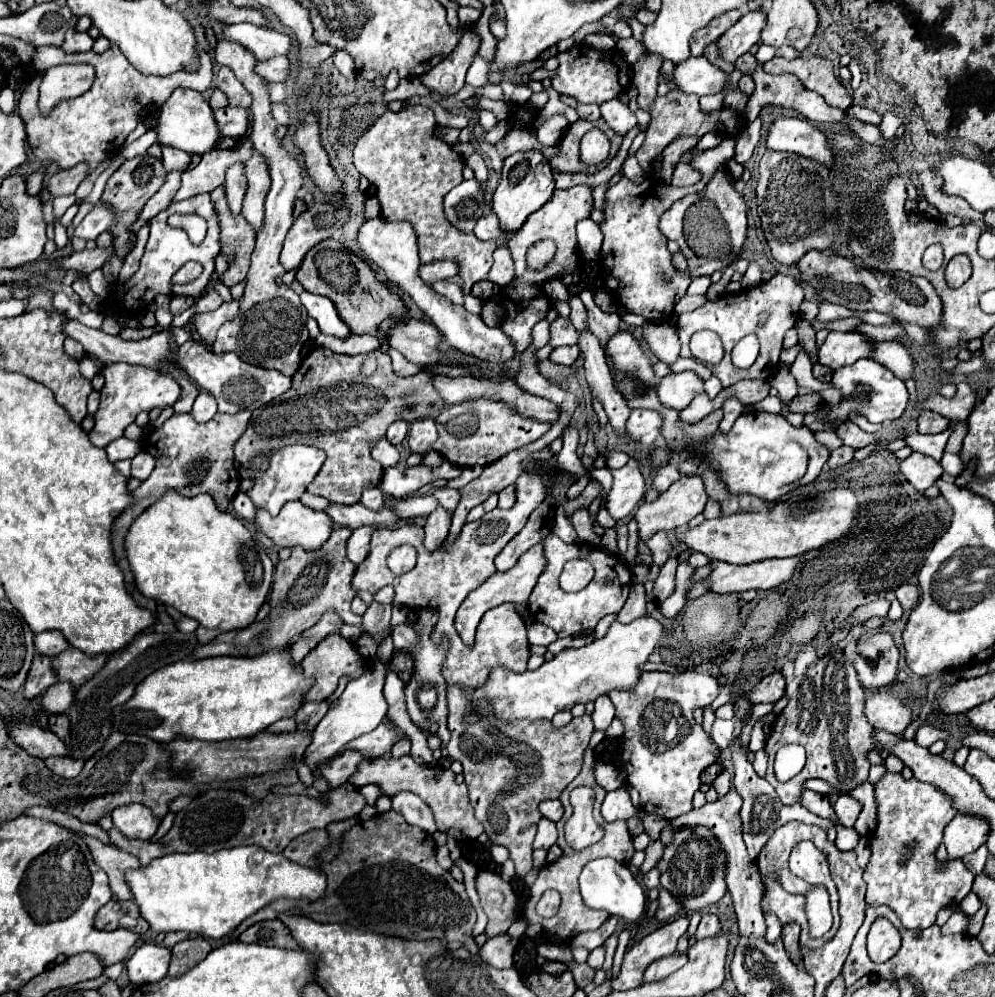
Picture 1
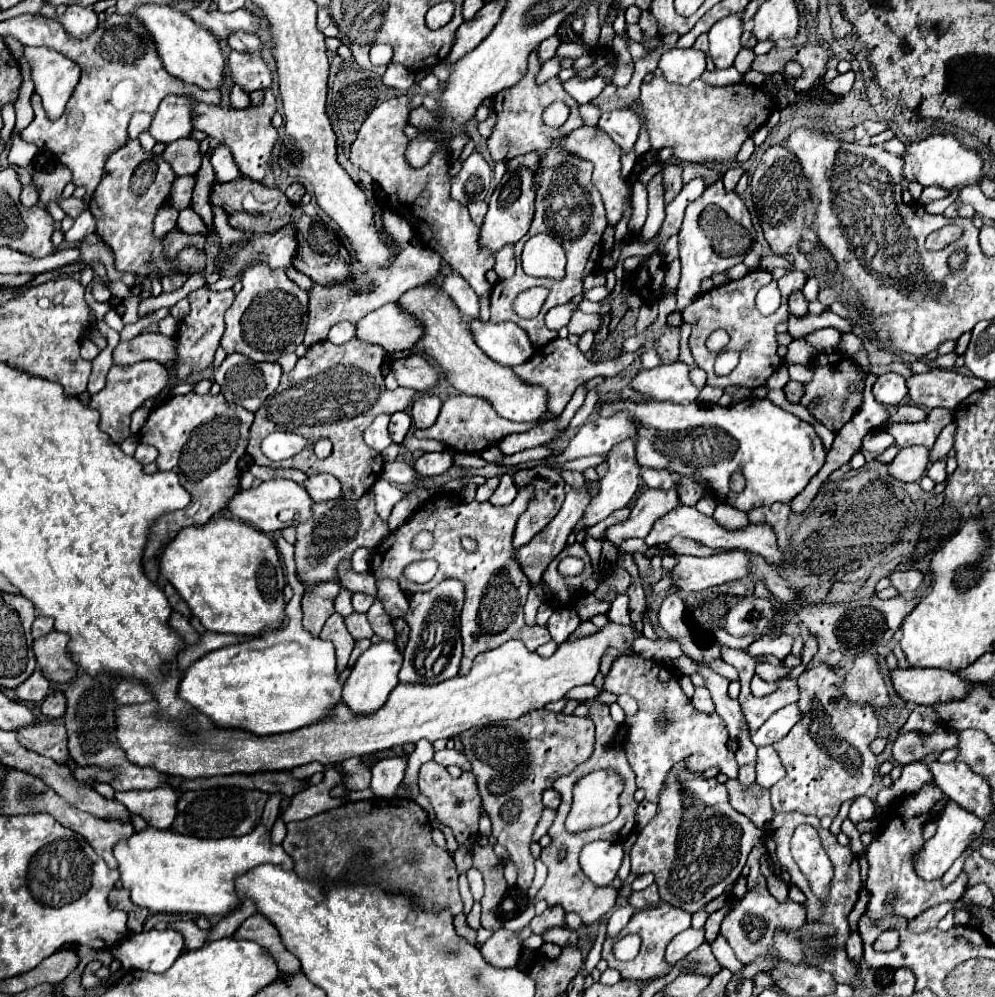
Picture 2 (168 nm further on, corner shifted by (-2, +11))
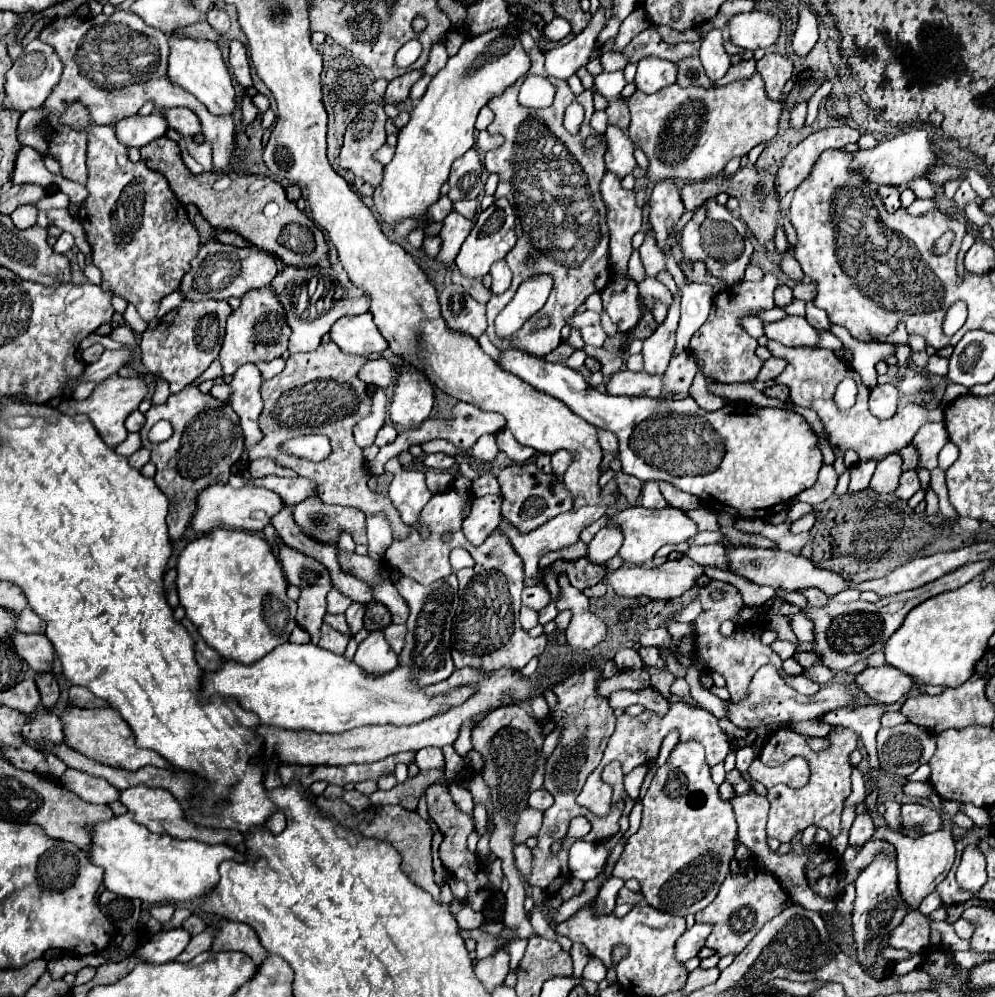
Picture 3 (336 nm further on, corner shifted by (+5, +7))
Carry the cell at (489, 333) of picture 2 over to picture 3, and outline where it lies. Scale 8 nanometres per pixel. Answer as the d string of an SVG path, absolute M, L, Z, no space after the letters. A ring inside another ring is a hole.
M516 346L502 350L498 364L534 388L562 400L596 428L614 432L620 442L618 458L624 474L636 476L642 482L670 482L698 496L710 510L726 512L736 520L768 520L776 512L782 512L802 490L816 482L822 468L816 434L800 414L790 410L728 402L716 412L706 412L694 398L660 400L600 394L576 370L546 362Z

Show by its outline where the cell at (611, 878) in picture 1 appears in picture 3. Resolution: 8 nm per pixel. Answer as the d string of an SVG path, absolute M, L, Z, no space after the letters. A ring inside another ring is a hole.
M576 840L570 848L570 872L574 878L584 882L594 880L606 866L610 850L602 842L584 842Z

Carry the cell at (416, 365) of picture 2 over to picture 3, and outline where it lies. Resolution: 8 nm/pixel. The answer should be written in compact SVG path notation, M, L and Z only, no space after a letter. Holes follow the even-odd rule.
M378 358L378 360L370 360L368 364L364 364L358 372L358 378L368 382L368 384L376 384L380 388L388 388L392 384L392 366L388 360Z

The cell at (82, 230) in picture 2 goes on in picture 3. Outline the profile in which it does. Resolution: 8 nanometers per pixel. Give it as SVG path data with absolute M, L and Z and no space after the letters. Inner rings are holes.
M62 232L62 236L56 240L56 244L54 244L54 252L58 252L58 254L64 254L64 252L68 252L68 250L72 250L76 246L76 242L74 242L74 236L72 234L68 234L68 232Z

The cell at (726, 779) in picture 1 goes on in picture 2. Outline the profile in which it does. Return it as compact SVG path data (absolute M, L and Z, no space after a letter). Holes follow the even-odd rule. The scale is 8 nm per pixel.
M727 780L727 790L731 798L731 806L745 814L757 828L767 828L769 820L773 820L770 792L754 782L747 790L737 780Z

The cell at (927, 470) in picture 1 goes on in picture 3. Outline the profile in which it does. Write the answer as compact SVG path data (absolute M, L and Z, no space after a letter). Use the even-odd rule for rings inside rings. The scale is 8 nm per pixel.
M890 454L878 462L870 488L880 494L894 492L894 488L898 488L900 476L902 476L902 458L898 454Z

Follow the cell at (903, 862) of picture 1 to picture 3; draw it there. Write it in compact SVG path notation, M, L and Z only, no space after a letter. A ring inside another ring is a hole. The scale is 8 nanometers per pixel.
M878 852L872 864L856 878L856 902L854 902L854 942L858 946L858 960L862 966L870 966L878 958L878 948L882 938L902 922L910 912L910 906L904 902L898 890L898 870L896 858L888 852Z

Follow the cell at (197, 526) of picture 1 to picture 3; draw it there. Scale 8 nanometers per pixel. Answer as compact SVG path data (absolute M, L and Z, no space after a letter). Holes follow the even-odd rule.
M226 528L210 530L186 544L178 556L176 572L176 588L186 616L198 628L198 634L204 638L204 642L222 658L238 660L242 664L256 662L278 644L284 644L296 626L296 602L286 596L288 582L284 580L280 562L276 560L270 544L258 534Z

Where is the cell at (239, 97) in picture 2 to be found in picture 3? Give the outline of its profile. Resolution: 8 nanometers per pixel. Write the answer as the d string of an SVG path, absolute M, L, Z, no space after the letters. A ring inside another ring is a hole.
M242 96L242 102L240 102L240 108L242 108L242 122L244 124L252 124L258 110L254 108L254 104L250 104L250 98L248 96Z

